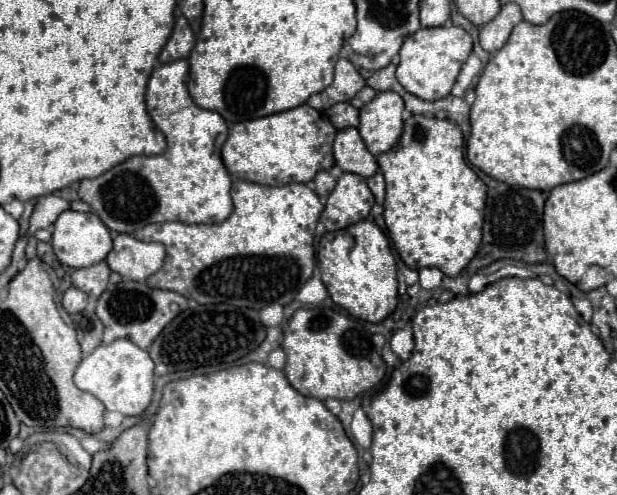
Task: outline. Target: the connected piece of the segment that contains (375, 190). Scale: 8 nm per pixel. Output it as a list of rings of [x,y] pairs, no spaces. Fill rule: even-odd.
[[[376,172],[366,182],[368,182],[368,188],[372,190],[372,194],[376,198],[376,204],[382,204],[384,202],[384,178],[382,178],[382,172]]]

